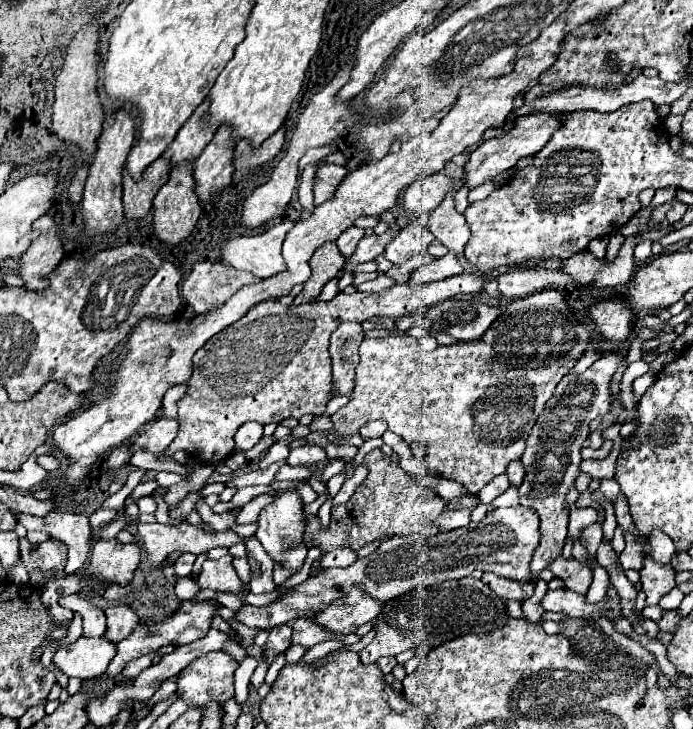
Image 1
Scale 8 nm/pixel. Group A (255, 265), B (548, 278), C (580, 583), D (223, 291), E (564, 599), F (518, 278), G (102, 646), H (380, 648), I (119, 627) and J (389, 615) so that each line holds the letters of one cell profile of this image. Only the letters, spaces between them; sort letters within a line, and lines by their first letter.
A
B F
C
D
E
G
H J
I

